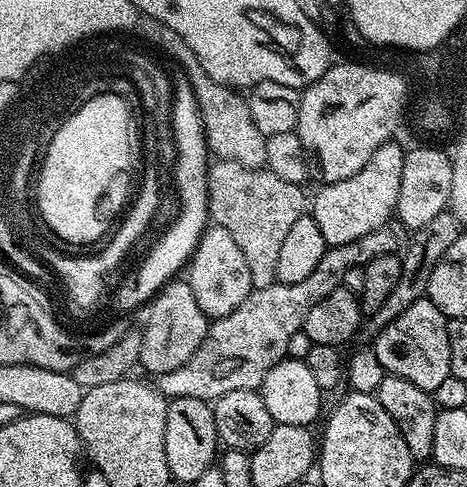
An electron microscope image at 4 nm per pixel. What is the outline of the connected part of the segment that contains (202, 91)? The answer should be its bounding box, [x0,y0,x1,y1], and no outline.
[159,26,266,168]

